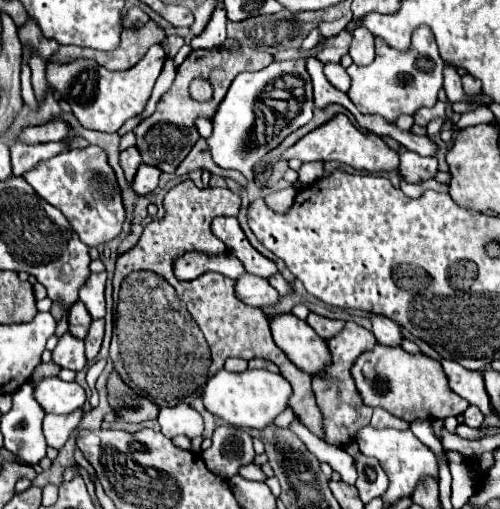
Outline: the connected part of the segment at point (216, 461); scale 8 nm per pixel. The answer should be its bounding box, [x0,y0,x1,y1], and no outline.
[201,425,253,479]

